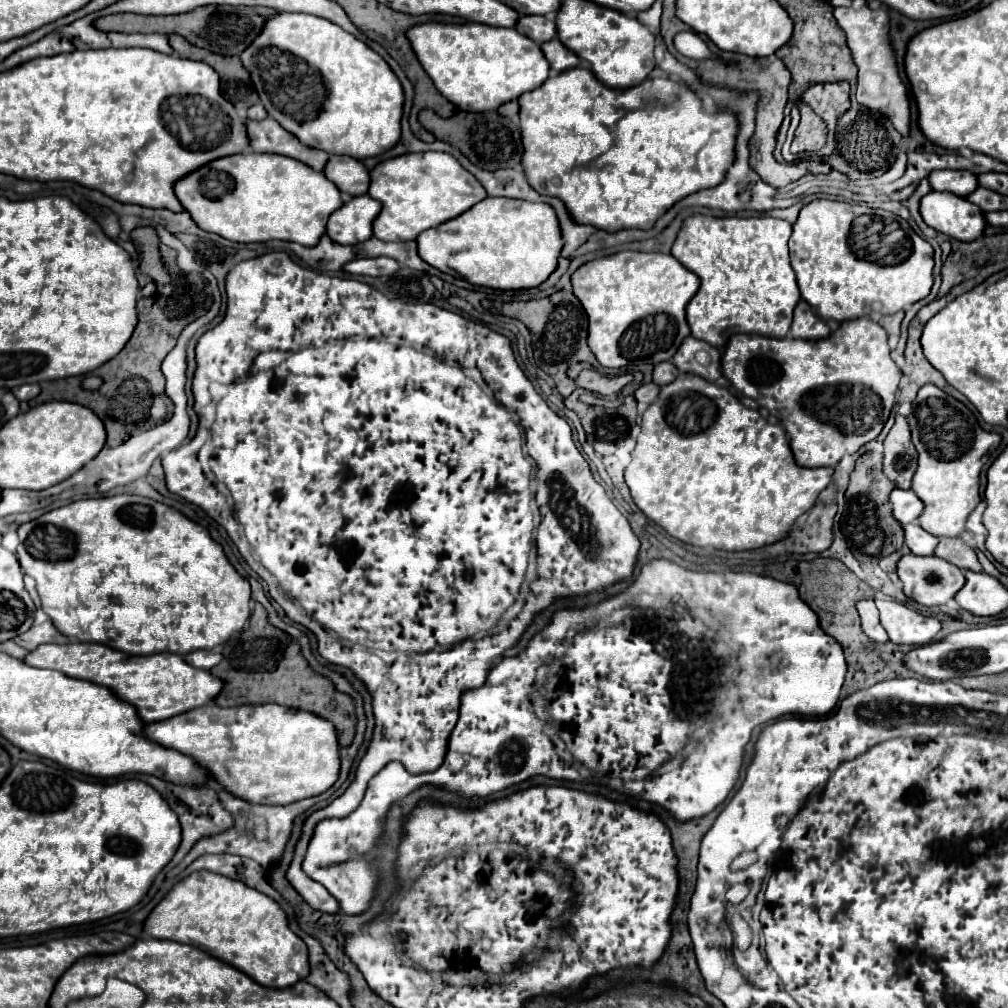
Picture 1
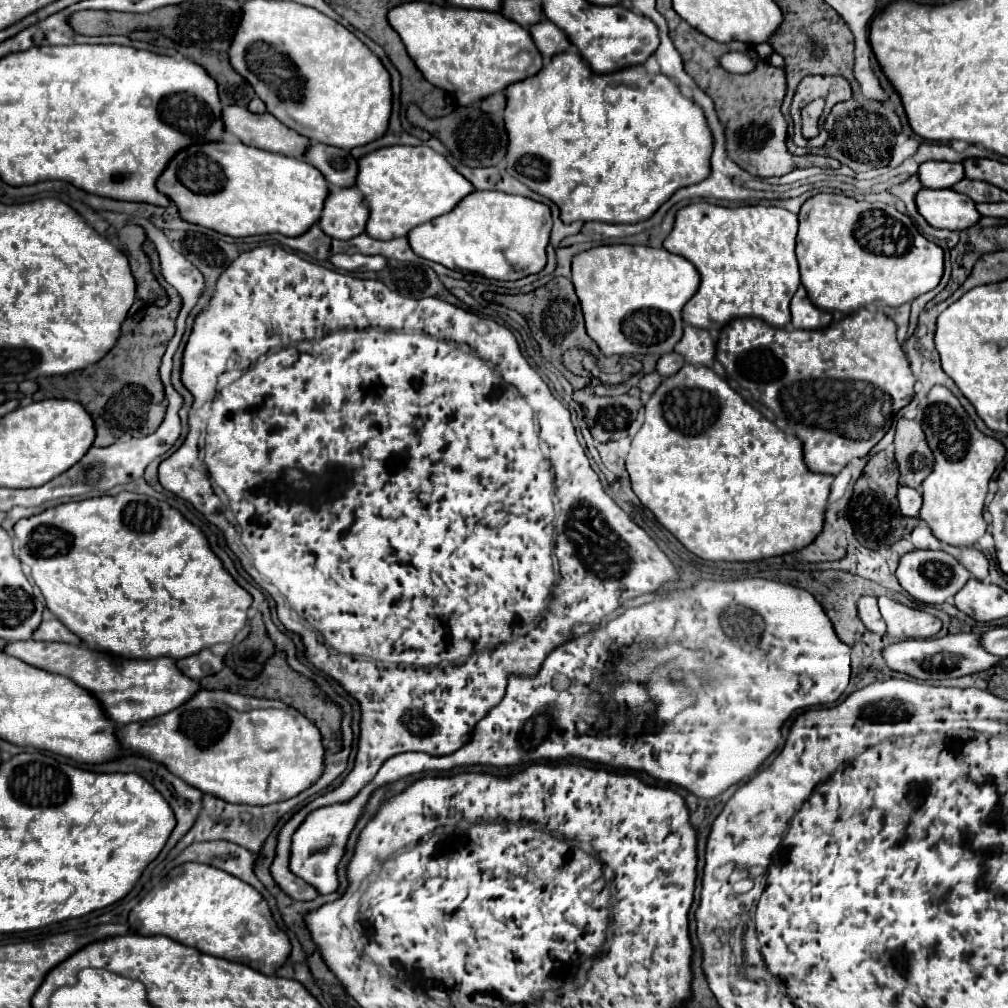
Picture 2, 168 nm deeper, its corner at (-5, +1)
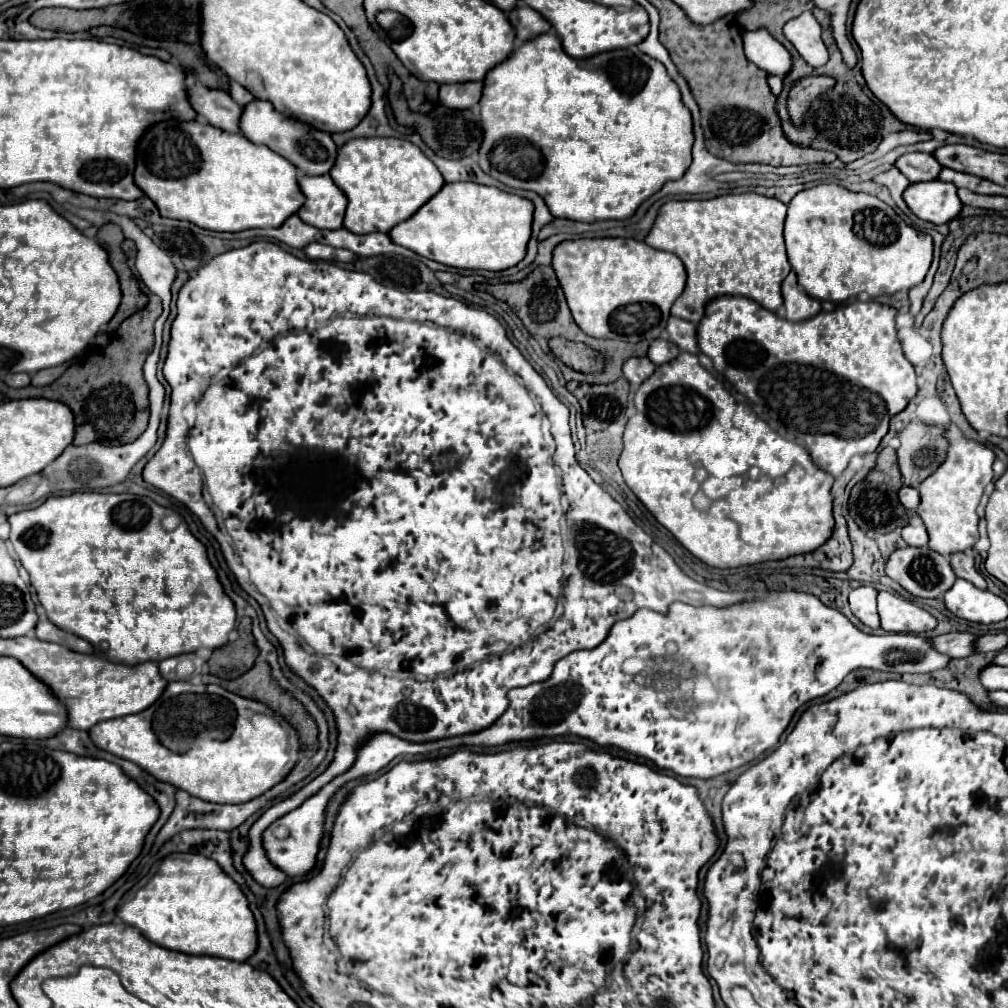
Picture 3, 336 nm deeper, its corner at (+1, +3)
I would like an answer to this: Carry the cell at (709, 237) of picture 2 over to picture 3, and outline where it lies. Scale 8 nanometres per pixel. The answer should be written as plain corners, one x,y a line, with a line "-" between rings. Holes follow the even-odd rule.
757,193
667,201
645,243
675,253
685,265
687,285
673,303
671,315
697,325
707,303
719,295
743,295
769,311
777,311
783,305
781,283
791,271
783,241
785,217
787,207
781,201

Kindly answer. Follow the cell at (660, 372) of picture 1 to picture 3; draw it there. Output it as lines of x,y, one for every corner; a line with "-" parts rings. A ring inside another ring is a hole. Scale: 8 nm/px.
657,339
657,341
651,343
647,357
659,367
659,365
663,365
663,363
673,361
679,353
681,353
681,351
679,351
677,345
673,345
671,341
667,341
667,339

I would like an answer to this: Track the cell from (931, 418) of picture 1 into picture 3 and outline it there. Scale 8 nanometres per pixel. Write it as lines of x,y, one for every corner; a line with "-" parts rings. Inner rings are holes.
945,429
945,439
949,441
949,449
945,461
939,469
929,475
917,489
921,493
921,503
917,507
917,515
923,519
929,533
929,549
951,555
955,551
965,551
975,545
979,539
977,533
977,505
981,501
983,489
993,479
993,461
995,453
979,441
967,437
951,437
951,431

